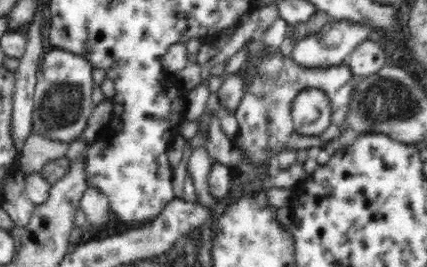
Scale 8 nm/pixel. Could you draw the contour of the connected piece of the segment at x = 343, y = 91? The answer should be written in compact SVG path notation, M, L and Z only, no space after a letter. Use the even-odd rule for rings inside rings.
M252 41L250 43L250 61L254 63L254 69L256 69L256 77L247 83L246 93L235 111L237 122L240 123L240 131L238 131L238 137L236 137L236 145L242 147L252 159L256 159L258 163L260 161L270 161L272 155L276 155L278 151L282 151L282 147L290 149L290 147L296 147L296 149L311 149L316 150L316 145L322 145L325 141L330 141L334 137L338 137L342 131L344 131L344 119L346 119L346 113L349 111L350 101L354 96L354 75L348 63L332 65L327 68L303 68L298 66L291 57L280 56L278 52L274 52L274 55L270 57L262 57L258 55L260 51L260 43L258 41ZM316 88L322 90L326 96L328 96L328 102L330 102L330 108L332 108L332 125L328 131L322 131L318 135L303 135L296 131L293 119L291 116L291 105L293 99L305 89Z

